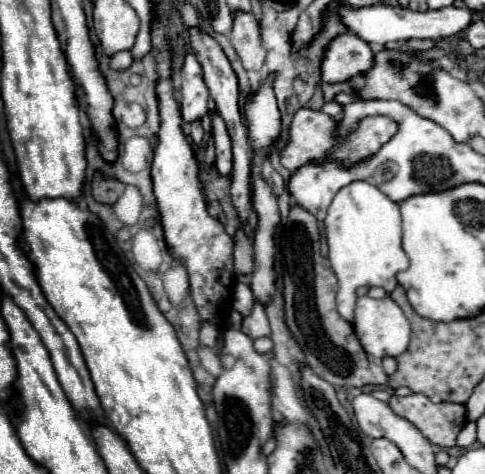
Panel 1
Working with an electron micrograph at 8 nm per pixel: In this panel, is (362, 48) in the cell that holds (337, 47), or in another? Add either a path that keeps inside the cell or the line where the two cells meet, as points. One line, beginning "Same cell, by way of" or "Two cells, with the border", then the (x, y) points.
Same cell, by way of (350, 45)

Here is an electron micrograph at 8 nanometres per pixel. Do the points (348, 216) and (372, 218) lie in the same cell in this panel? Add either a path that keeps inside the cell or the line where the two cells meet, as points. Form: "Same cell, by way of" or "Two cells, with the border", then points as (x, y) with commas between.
Same cell, by way of (360, 218)

